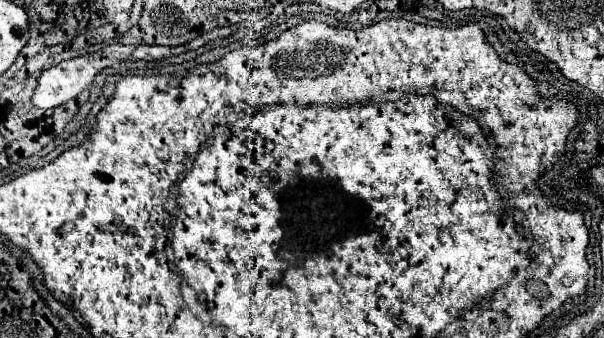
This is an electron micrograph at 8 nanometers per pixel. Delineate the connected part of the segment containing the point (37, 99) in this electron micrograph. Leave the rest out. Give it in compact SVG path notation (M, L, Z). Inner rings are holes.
M213 29L209 33L203 33L197 39L193 39L191 43L179 45L179 47L163 47L163 45L105 45L97 53L89 53L89 55L81 55L81 57L75 57L75 59L69 59L69 61L61 61L59 65L43 71L41 77L39 77L39 81L37 81L37 87L35 87L35 93L33 93L31 103L33 103L33 107L39 107L39 109L55 109L55 107L67 103L69 99L75 99L83 89L89 89L91 83L93 83L93 77L101 69L111 67L117 61L129 61L129 59L143 59L143 61L163 59L163 57L179 55L179 53L189 51L189 49L199 49L201 45L205 45L205 43L217 39L217 37L221 37L221 29Z

